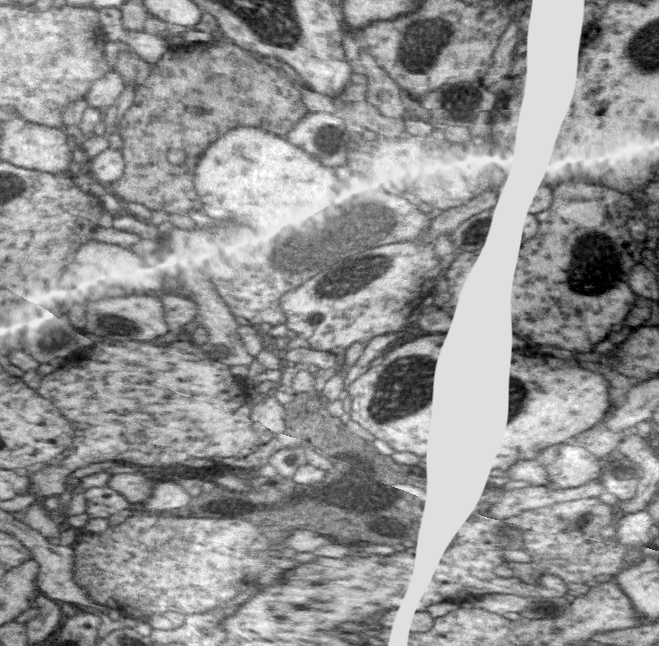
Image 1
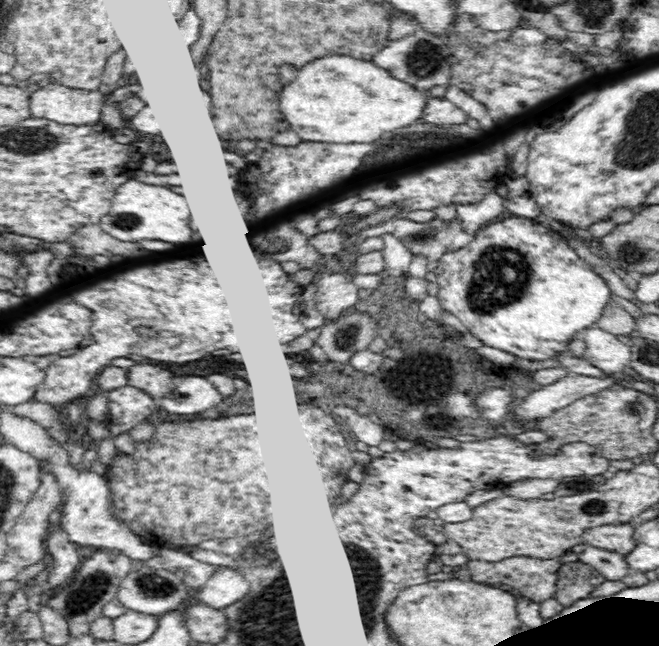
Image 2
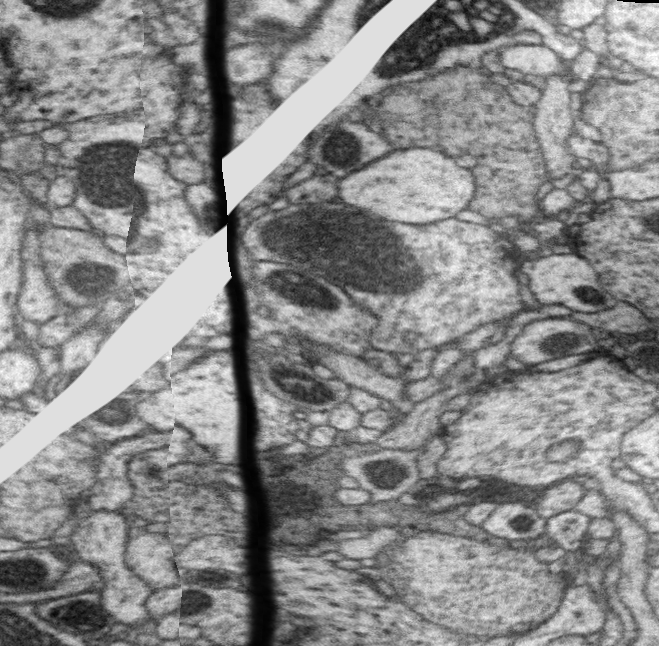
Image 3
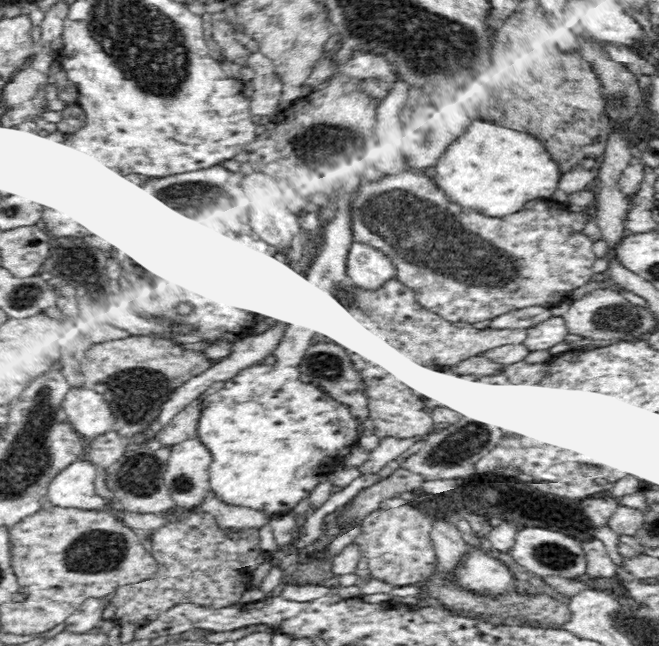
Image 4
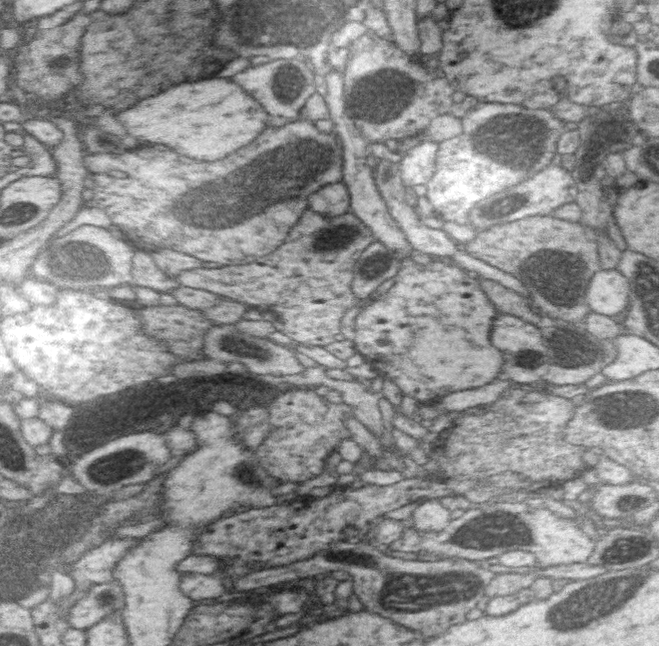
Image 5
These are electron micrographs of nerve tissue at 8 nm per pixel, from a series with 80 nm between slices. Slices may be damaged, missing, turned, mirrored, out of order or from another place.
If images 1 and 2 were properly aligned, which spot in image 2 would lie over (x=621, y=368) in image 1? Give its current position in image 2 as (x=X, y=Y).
(x=625, y=254)

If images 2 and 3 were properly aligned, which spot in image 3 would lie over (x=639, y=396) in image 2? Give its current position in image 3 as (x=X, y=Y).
(x=141, y=456)

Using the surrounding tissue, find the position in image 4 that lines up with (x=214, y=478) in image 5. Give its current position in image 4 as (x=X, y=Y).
(x=477, y=578)

